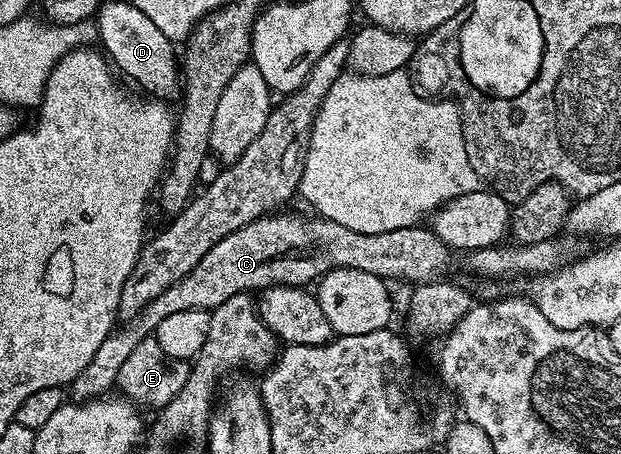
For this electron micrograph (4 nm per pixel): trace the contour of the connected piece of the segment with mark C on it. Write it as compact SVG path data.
M273 211L266 217L254 219L246 223L246 227L238 227L238 231L214 243L190 275L182 275L182 279L162 291L158 299L150 299L138 316L123 322L124 326L113 328L102 347L98 347L98 355L94 355L94 359L90 359L90 363L86 363L83 371L72 380L71 400L79 403L105 396L111 390L108 388L116 385L118 371L122 371L122 363L126 363L134 347L138 347L142 339L153 336L158 323L162 323L166 315L174 315L174 311L211 311L226 303L226 299L234 299L234 295L251 294L252 289L263 291L273 285L308 287L319 282L331 269L357 269L385 279L397 277L411 283L435 281L447 274L444 272L454 256L451 246L438 239L428 227L411 225L398 231L366 235L350 231L350 227L342 227L342 223L334 223L319 215L303 217L300 213L284 212L288 211Z

